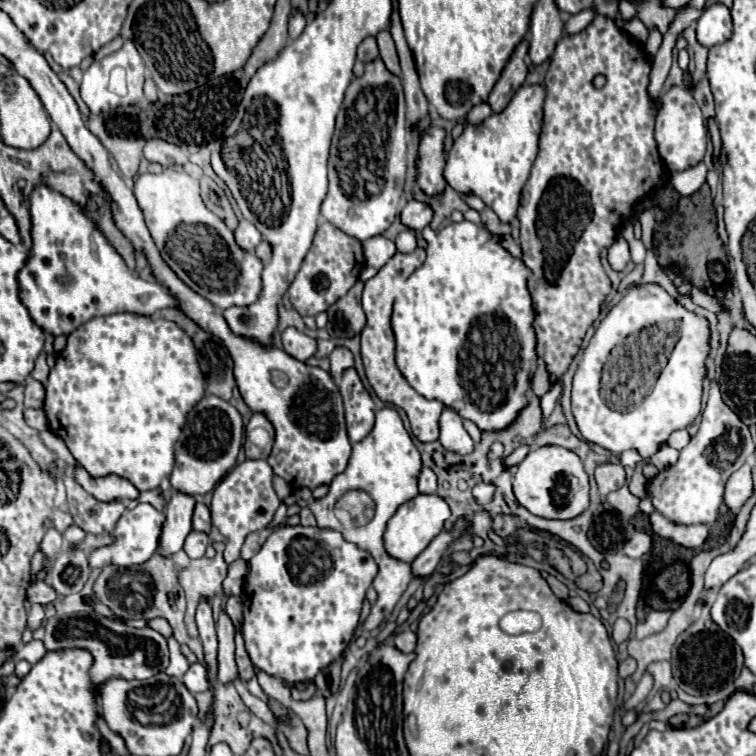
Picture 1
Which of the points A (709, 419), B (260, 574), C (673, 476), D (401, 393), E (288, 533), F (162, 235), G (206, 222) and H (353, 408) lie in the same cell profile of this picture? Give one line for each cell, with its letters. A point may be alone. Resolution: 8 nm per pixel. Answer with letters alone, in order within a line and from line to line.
A C
B E
D
F G
H

